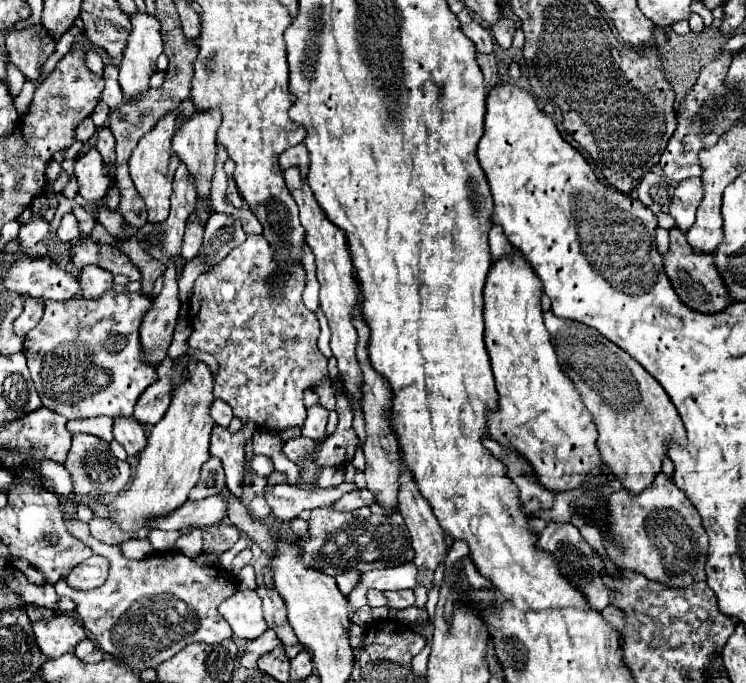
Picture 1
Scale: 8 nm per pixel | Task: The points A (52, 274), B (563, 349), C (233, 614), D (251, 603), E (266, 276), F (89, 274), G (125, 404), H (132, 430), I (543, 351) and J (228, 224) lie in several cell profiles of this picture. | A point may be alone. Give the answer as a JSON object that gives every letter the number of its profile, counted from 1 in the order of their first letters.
{"A":1,"B":2,"C":3,"D":3,"E":4,"F":5,"G":6,"H":7,"I":8,"J":9}

